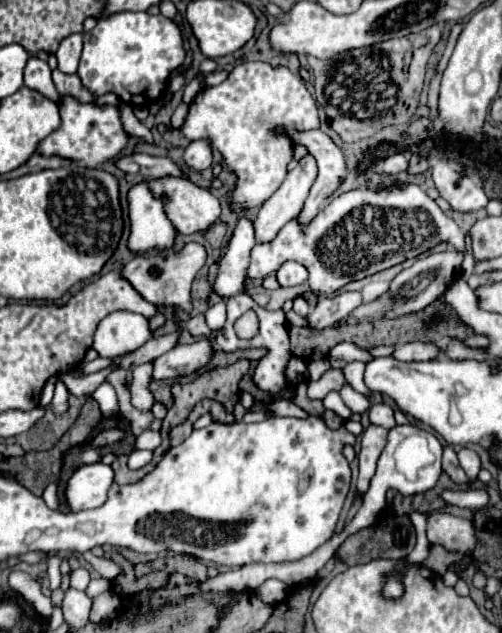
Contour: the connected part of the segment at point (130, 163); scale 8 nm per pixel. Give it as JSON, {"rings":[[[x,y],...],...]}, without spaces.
{"rings":[[[134,153],[130,157],[120,157],[116,165],[126,173],[140,173],[144,179],[154,177],[182,177],[188,179],[188,173],[182,171],[182,167],[172,161],[170,157],[154,157],[144,153]]]}

